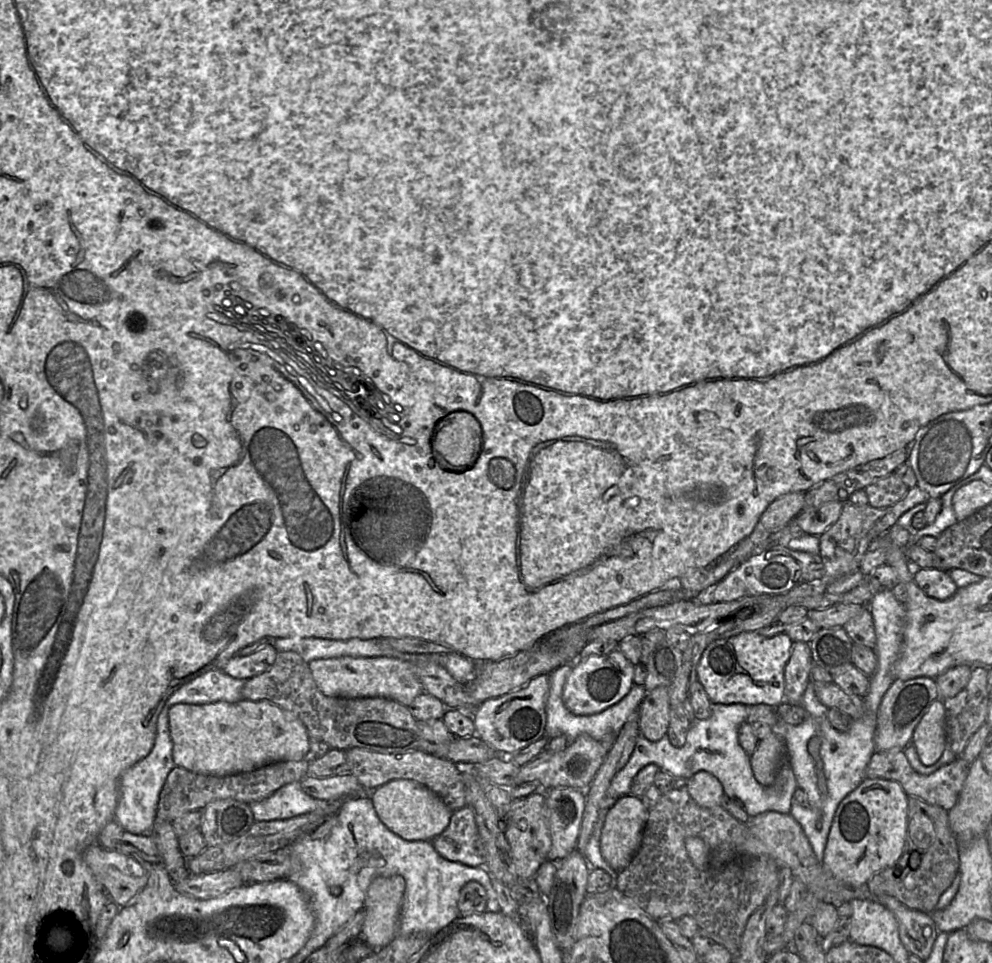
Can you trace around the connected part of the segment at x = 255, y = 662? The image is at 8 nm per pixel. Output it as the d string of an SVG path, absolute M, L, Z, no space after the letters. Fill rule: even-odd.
M268 643L253 653L234 655L226 662L223 670L234 678L248 680L269 669L275 662L277 653L274 645Z

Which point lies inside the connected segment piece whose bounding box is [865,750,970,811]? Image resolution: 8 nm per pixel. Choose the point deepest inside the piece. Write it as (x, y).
(941, 788)

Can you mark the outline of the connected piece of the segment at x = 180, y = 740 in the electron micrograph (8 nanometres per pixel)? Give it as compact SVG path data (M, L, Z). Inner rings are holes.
M267 700L173 705L169 710L175 766L213 776L250 772L271 763L310 757L307 729L293 713Z

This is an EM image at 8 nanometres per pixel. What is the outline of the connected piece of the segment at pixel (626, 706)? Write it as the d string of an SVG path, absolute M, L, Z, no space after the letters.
M563 664L549 674L549 692L546 699L546 724L544 736L550 740L557 736L565 736L568 744L573 742L579 735L586 734L601 742L603 745L612 746L621 728L628 717L636 712L642 700L647 694L644 685L633 685L630 691L619 702L607 709L591 715L572 714L564 705L562 691L565 681L571 671L572 664Z

